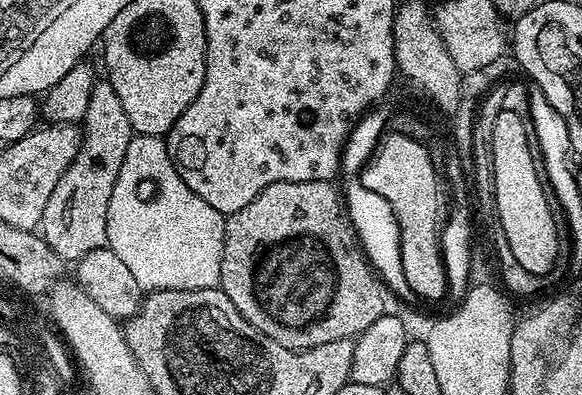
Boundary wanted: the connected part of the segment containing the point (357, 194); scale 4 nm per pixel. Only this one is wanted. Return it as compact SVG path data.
M358 175L345 176L343 182L343 197L347 206L347 215L355 229L360 247L367 256L375 272L382 277L390 293L395 293L405 302L415 302L415 291L405 279L404 263L401 262L400 227L397 226L396 215L393 208L373 190L367 190Z

